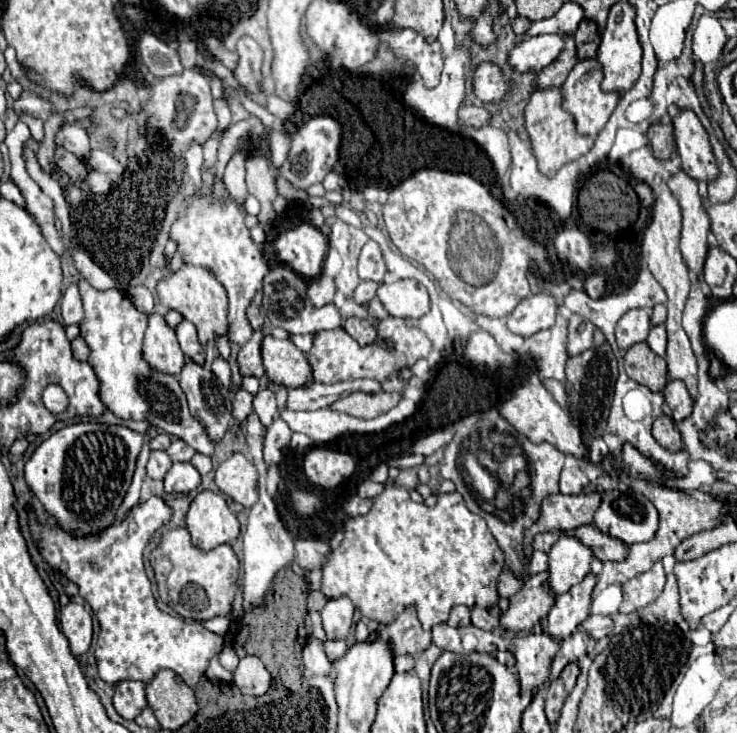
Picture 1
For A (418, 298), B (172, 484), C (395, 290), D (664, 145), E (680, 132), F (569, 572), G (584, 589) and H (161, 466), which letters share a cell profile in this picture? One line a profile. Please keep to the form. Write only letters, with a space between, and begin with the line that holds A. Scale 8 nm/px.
A C
B
D
E
F
G
H

